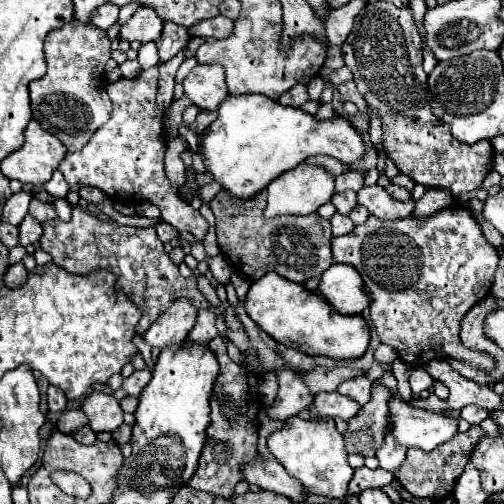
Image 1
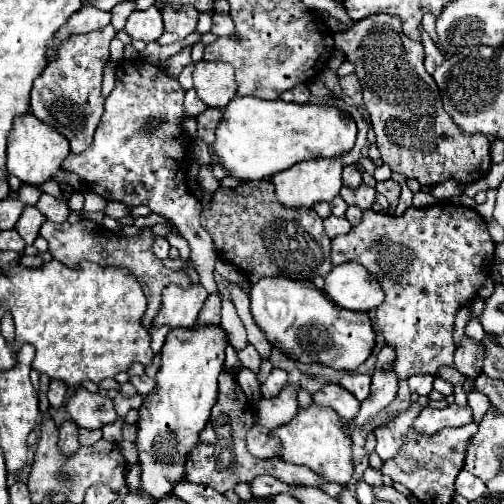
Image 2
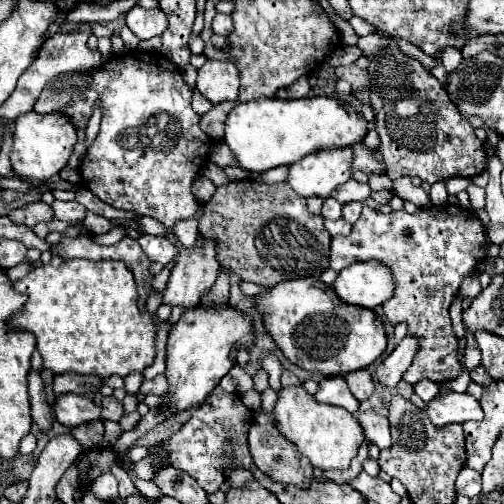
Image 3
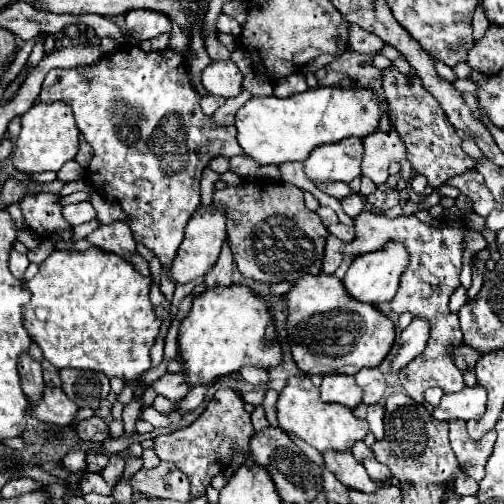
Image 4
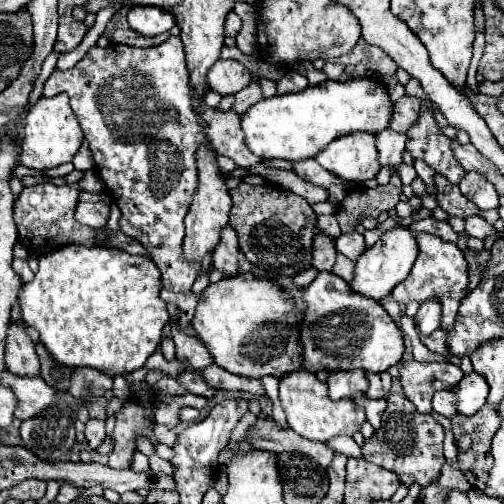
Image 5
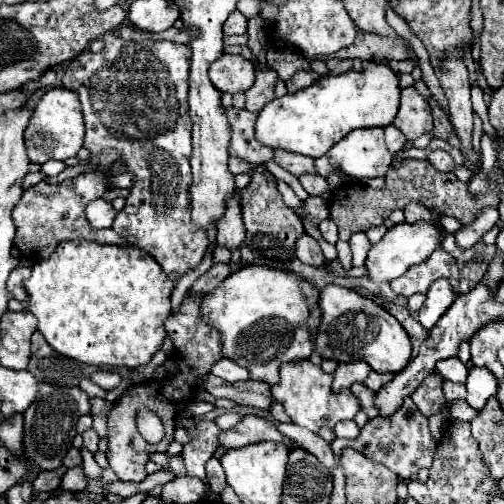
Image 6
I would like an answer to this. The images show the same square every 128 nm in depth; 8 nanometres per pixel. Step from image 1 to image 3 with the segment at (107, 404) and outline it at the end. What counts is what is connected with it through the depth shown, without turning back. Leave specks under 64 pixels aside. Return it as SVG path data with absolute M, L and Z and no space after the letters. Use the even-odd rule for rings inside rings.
M64 394L54 402L54 416L60 424L68 428L76 428L94 420L102 420L102 406L98 406L88 396L80 394Z

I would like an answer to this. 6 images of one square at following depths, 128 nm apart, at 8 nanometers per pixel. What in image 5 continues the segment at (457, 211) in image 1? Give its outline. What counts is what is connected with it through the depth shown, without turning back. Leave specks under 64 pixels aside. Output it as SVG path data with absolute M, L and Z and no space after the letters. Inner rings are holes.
M410 226L408 230L414 234L416 242L418 242L418 258L412 266L412 280L404 280L400 282L394 290L392 290L392 298L398 304L408 304L408 302L426 302L426 300L438 300L442 304L442 324L440 328L444 332L450 332L454 328L456 322L456 312L460 306L460 298L464 296L466 288L468 288L468 264L464 254L460 252L460 248L452 242L446 242L434 234L426 234L426 232L414 232ZM318 232L316 234L316 240L314 240L314 260L312 260L312 266L316 270L332 272L334 262L336 262L334 240L330 236L324 236L322 232ZM416 360L400 362L400 384L408 400L414 402L418 412L432 410L430 398L436 390L452 390L464 376L464 372L450 362L420 364Z

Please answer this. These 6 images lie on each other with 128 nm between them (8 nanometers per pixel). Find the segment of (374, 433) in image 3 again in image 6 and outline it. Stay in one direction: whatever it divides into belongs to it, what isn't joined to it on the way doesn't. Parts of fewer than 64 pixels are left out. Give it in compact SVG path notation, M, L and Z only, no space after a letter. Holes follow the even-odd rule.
M354 384L350 390L354 392L354 396L358 396L358 400L362 404L362 410L368 414L368 418L376 418L380 414L378 406L374 404L374 400L376 400L374 392L370 392L364 384Z

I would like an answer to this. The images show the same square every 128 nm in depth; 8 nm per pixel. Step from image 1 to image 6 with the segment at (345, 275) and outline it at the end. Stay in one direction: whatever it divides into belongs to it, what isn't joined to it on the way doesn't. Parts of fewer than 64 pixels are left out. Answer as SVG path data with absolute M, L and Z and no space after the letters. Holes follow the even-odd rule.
M416 222L416 224L396 224L392 228L388 228L388 232L384 234L384 238L374 244L368 252L366 258L366 278L376 282L376 284L390 284L392 280L396 280L398 276L402 276L410 266L416 266L420 262L424 262L430 252L434 252L434 248L440 246L440 230L434 224L426 224L426 222Z

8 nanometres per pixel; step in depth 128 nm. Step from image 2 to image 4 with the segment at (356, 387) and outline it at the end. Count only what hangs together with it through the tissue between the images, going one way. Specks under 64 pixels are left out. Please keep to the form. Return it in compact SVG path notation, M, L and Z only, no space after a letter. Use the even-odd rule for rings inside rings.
M362 368L356 376L356 384L364 390L362 402L364 404L376 404L386 390L386 382L384 382L384 374L378 368Z

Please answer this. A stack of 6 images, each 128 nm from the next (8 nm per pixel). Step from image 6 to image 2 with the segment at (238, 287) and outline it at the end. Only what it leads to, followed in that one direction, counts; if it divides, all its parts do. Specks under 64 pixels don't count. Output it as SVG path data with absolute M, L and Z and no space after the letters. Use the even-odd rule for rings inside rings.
M194 326L192 332L170 332L166 336L166 342L162 346L162 366L156 374L156 386L154 390L144 396L144 404L140 406L140 418L136 422L138 434L136 434L136 448L138 448L138 466L142 470L140 474L140 488L138 494L146 500L158 502L164 496L172 492L172 488L186 476L186 460L190 450L198 444L200 432L210 420L210 410L218 396L218 374L224 366L224 350L226 350L226 334L220 326L216 328L198 328Z

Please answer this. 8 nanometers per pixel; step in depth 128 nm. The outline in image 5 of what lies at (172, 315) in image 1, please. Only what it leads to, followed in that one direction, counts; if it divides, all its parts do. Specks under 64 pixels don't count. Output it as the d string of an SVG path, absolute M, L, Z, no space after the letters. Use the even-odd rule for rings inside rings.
M204 144L198 148L198 192L194 194L194 202L190 206L190 212L186 214L186 236L182 246L182 256L186 262L200 262L204 256L212 254L214 248L220 242L220 234L224 226L228 224L228 214L232 208L232 200L228 194L228 188L224 180L220 178L220 170L216 166L216 154Z

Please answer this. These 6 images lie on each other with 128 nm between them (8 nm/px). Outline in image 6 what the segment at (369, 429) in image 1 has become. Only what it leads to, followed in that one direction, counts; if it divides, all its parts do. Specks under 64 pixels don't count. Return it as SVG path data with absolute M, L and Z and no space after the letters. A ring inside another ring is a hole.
M436 280L432 288L426 294L426 302L418 312L418 320L424 328L434 328L434 324L440 320L440 316L450 308L456 294L452 292L450 284L446 280Z

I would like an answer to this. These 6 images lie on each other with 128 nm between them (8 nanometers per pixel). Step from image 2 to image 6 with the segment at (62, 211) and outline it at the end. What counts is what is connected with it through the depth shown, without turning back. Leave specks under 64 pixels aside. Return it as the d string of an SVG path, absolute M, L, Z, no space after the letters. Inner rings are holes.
M98 198L86 206L86 218L94 228L110 228L114 216L116 216L116 210L106 200Z

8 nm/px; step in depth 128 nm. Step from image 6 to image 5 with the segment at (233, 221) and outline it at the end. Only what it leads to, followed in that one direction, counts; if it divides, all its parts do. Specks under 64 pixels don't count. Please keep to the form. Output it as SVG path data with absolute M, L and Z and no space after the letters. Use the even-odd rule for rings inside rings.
M230 226L224 228L220 244L212 254L212 268L224 272L226 278L238 274L238 236Z

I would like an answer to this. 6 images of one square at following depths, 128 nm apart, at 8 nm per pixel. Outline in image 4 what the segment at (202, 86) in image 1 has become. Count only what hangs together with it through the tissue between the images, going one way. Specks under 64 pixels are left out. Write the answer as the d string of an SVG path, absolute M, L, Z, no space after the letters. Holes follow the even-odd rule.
M232 60L212 62L202 70L202 86L208 94L232 98L242 92L242 74Z

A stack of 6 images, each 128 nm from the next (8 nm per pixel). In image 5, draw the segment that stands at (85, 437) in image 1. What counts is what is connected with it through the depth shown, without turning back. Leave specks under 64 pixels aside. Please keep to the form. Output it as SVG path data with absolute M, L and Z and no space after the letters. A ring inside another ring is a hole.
M88 420L86 422L86 428L84 428L84 434L86 434L86 442L90 448L98 448L104 438L106 438L106 432L104 432L104 420Z

